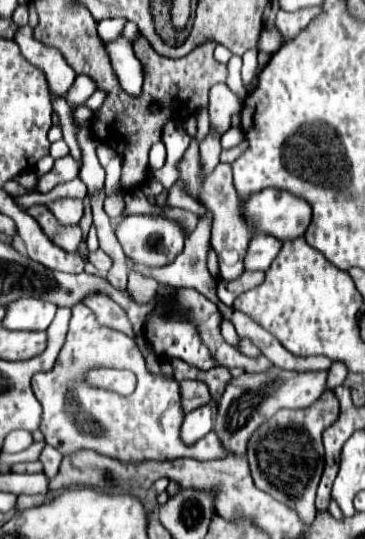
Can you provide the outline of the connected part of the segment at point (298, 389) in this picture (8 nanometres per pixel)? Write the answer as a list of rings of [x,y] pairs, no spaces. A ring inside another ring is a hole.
[[[273,367],[267,373],[243,373],[241,377],[233,379],[219,403],[217,419],[213,419],[213,431],[219,435],[223,445],[233,453],[245,455],[245,447],[249,435],[265,421],[271,419],[279,409],[305,409],[309,407],[323,391],[327,383],[329,371],[285,371]]]

